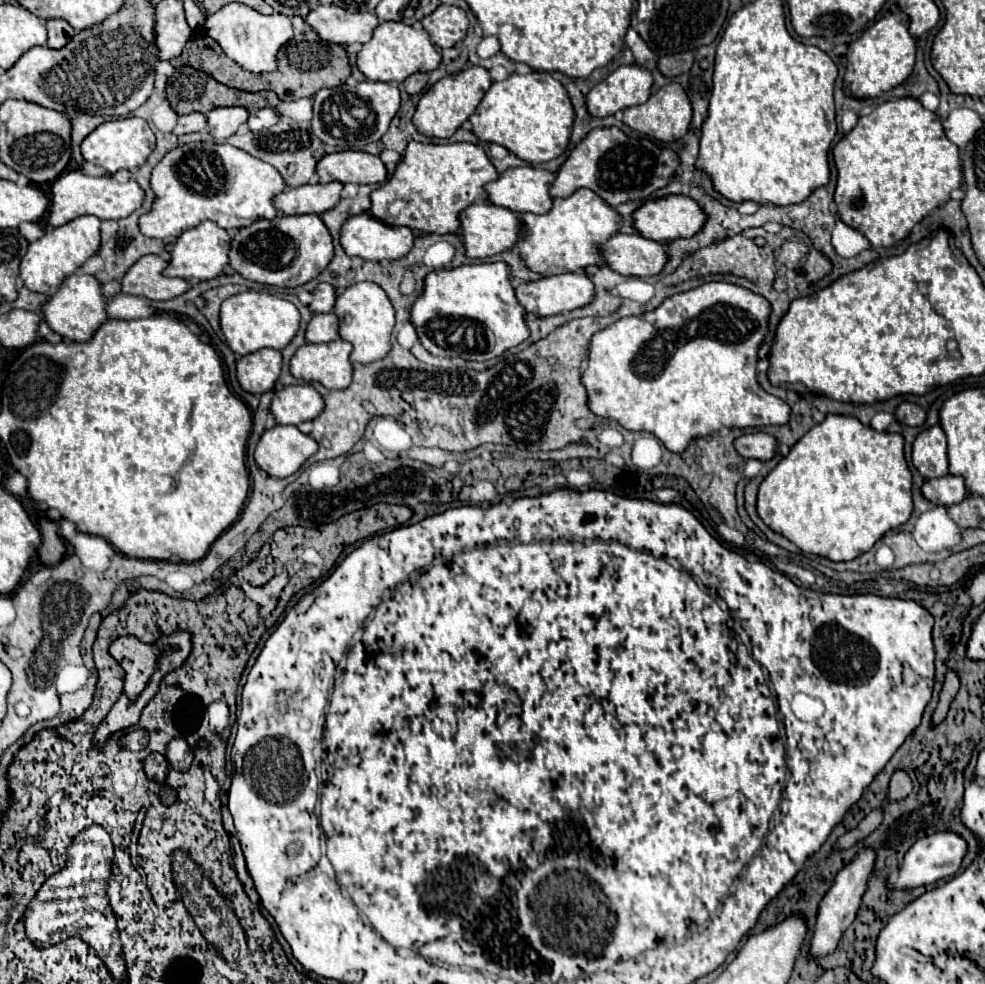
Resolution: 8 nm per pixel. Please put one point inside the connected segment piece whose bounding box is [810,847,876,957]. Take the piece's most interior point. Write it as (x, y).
(839, 907)

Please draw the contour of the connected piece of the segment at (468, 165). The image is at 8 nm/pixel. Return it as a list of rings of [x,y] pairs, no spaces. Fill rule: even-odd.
[[[410,141],[392,177],[370,193],[370,213],[386,225],[404,225],[422,233],[454,233],[460,227],[458,213],[472,203],[484,203],[484,185],[496,177],[496,169],[480,145]],[[396,201],[402,201],[404,209],[392,215],[390,207]]]

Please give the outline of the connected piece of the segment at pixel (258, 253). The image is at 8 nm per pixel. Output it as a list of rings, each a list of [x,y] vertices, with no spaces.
[[[278,215],[276,219],[260,219],[250,227],[232,233],[230,241],[230,267],[244,279],[276,285],[298,287],[314,279],[326,269],[334,255],[332,237],[322,223],[320,215]]]

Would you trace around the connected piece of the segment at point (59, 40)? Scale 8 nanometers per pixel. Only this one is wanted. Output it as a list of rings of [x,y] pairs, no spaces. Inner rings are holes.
[[[48,19],[46,29],[48,29],[46,47],[52,47],[52,49],[64,47],[68,43],[68,39],[76,33],[64,19]]]

